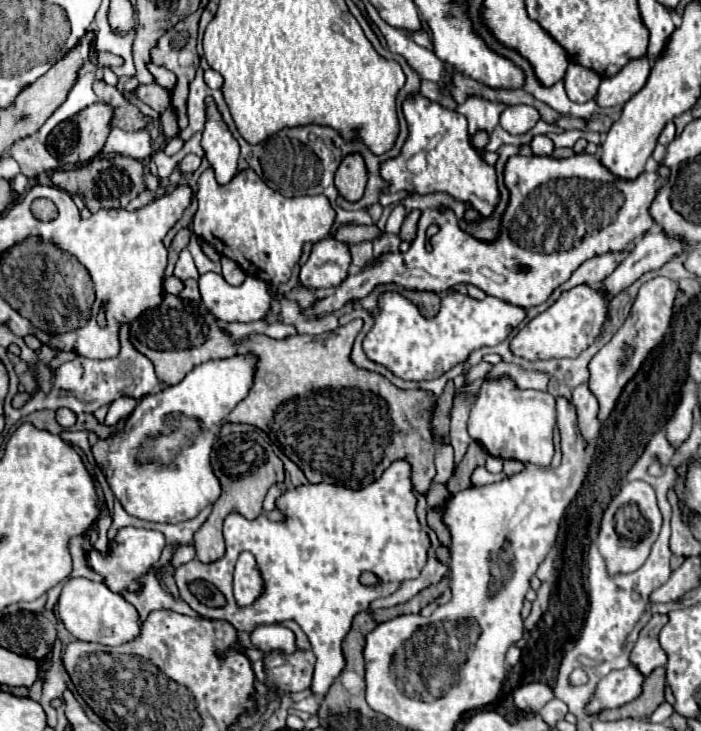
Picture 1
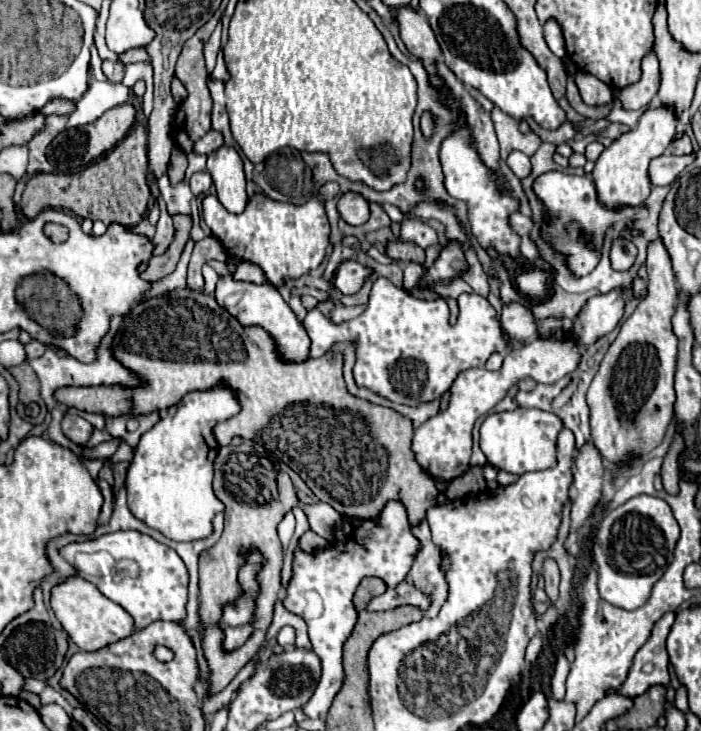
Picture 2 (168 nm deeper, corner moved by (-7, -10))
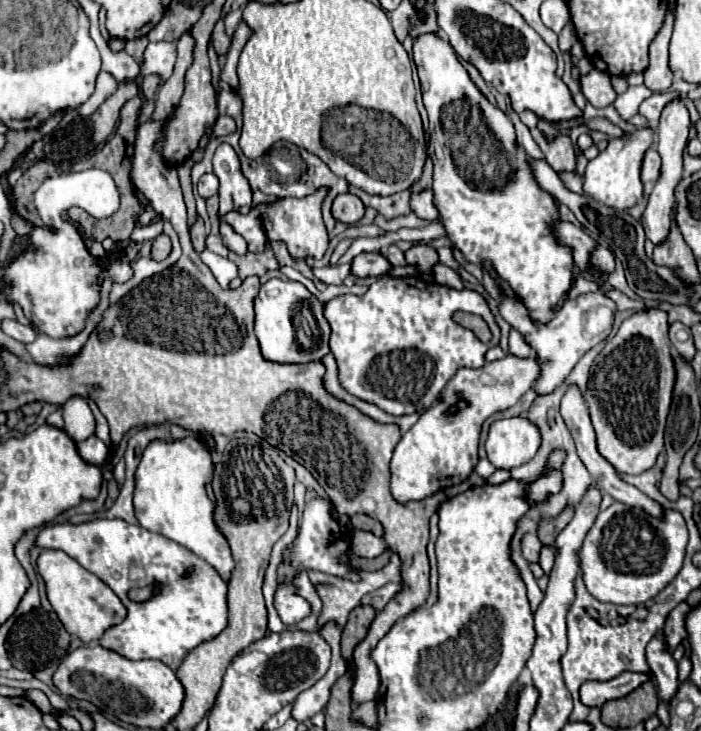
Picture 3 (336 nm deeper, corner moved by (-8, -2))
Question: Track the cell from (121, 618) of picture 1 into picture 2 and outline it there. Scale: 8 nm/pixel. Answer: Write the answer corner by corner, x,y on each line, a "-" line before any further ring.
71,578
57,588
53,588
51,596
51,608
61,622
63,630
69,634
69,638
85,652
97,652
113,642
119,642
135,632
133,618
127,610
123,610
119,604
111,602
107,596
103,596
97,586
83,578

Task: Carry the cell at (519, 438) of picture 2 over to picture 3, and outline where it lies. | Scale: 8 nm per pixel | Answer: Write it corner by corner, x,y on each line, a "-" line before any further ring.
526,418
498,420
490,426
486,452
496,468
516,468
526,464
540,446
540,432

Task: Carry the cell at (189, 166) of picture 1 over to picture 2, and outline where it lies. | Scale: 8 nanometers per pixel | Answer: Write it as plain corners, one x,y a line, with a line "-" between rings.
195,172
191,176
191,190
193,194
207,194
211,188
211,174
209,172

